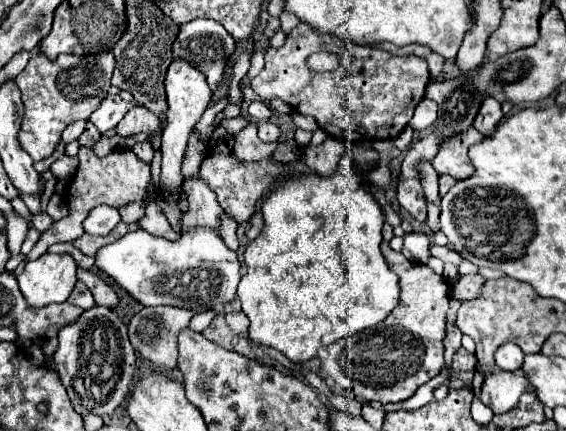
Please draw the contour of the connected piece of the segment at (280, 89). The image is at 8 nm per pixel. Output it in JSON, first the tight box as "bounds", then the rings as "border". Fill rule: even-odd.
{"bounds":[251,22,429,142],"border":[[[299,22],[289,34],[287,34],[287,40],[285,40],[285,44],[281,46],[281,48],[269,48],[267,50],[267,54],[265,54],[265,68],[259,72],[259,76],[255,76],[253,80],[251,80],[251,88],[253,88],[253,92],[263,100],[263,104],[269,104],[273,98],[279,98],[279,100],[283,100],[283,102],[287,102],[293,110],[297,110],[299,114],[305,114],[305,116],[313,116],[315,120],[317,120],[317,124],[329,134],[329,136],[335,136],[335,138],[341,138],[341,140],[345,140],[345,142],[357,142],[357,140],[387,140],[387,138],[395,138],[397,134],[401,134],[401,130],[407,126],[407,122],[409,122],[409,118],[413,116],[413,110],[417,108],[417,104],[421,102],[421,98],[425,96],[425,88],[427,88],[427,84],[429,84],[429,70],[427,70],[427,62],[423,60],[423,58],[417,58],[417,56],[393,56],[393,54],[389,54],[389,52],[385,52],[385,50],[377,50],[377,48],[367,48],[367,46],[349,46],[349,44],[345,44],[341,38],[333,38],[333,36],[329,36],[329,34],[321,34],[321,32],[317,32],[317,30],[313,30],[311,26],[305,26],[305,22]],[[319,50],[329,50],[329,52],[333,52],[333,54],[339,54],[341,56],[341,68],[337,68],[337,70],[333,70],[333,72],[315,72],[315,70],[311,70],[309,66],[307,66],[307,58],[311,56],[311,54],[315,54],[315,52],[319,52]],[[347,66],[357,66],[357,72],[347,72]],[[357,74],[357,84],[345,84],[347,82],[347,76],[355,76]],[[371,82],[377,82],[377,88],[373,86],[367,86],[367,88],[363,88],[361,84],[371,84]]]}

